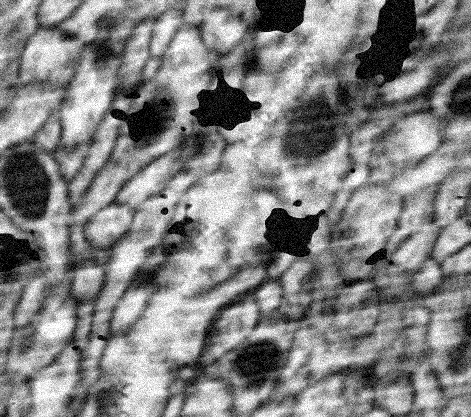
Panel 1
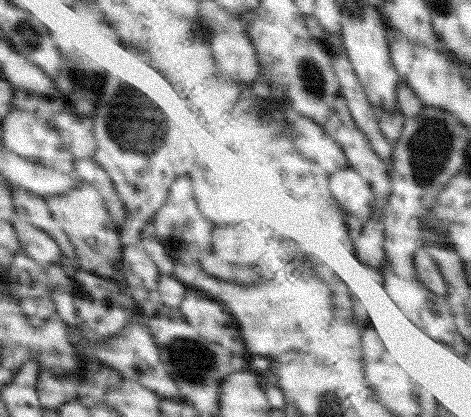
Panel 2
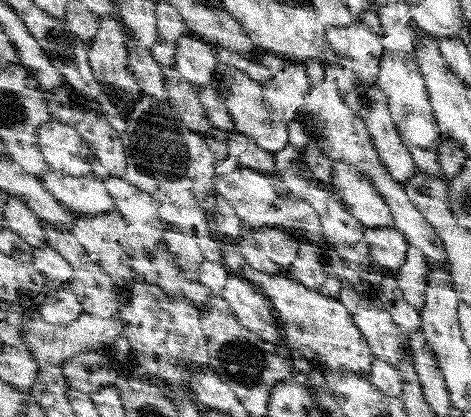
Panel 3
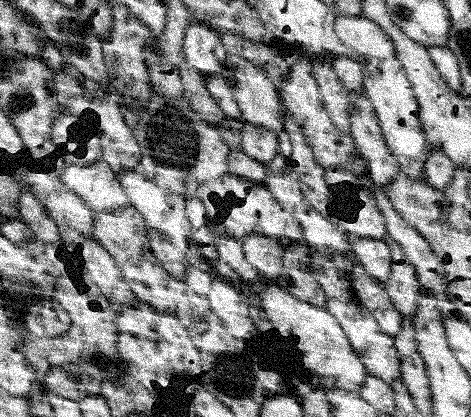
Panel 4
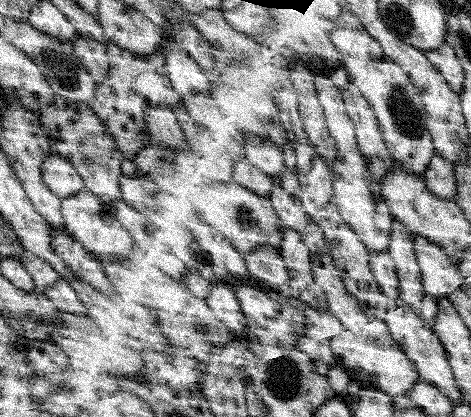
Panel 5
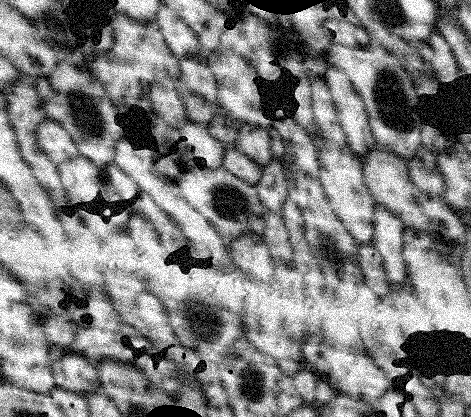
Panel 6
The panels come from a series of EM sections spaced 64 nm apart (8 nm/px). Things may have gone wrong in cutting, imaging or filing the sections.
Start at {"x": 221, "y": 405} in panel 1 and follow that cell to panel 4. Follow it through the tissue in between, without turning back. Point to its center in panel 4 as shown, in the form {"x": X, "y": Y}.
{"x": 280, "y": 416}

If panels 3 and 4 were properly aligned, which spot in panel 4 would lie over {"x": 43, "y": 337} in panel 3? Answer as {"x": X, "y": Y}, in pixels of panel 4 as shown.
{"x": 31, "y": 347}

